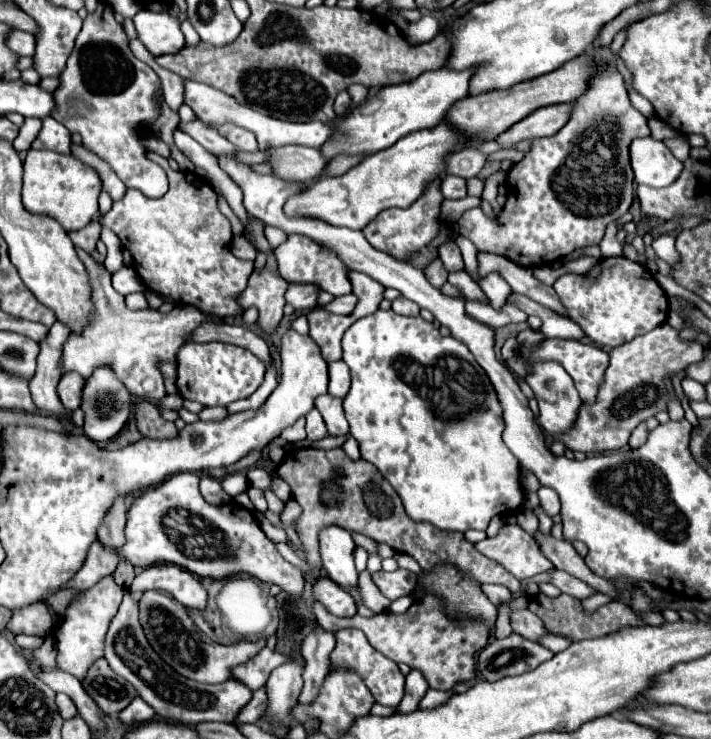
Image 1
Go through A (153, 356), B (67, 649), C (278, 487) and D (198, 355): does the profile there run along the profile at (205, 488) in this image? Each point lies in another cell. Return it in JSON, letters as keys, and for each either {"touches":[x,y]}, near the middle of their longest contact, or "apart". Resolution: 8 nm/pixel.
{"A":"apart","B":"apart","C":"apart","D":"apart"}

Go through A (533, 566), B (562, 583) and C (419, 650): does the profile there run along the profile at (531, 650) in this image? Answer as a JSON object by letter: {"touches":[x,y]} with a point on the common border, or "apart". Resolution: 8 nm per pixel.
{"A":"apart","B":"apart","C":{"touches":[475,659]}}

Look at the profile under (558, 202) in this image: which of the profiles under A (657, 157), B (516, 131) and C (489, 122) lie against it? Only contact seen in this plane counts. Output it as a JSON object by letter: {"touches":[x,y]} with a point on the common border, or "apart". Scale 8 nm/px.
{"A":{"touches":[629,156]},"B":{"touches":[559,129]},"C":{"touches":[588,87]}}

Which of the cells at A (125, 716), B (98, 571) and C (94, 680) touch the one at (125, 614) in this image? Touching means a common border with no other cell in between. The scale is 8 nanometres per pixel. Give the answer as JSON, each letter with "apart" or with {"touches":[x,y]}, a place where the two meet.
{"A":{"touches":[148,705]},"B":"apart","C":{"touches":[121,676]}}

